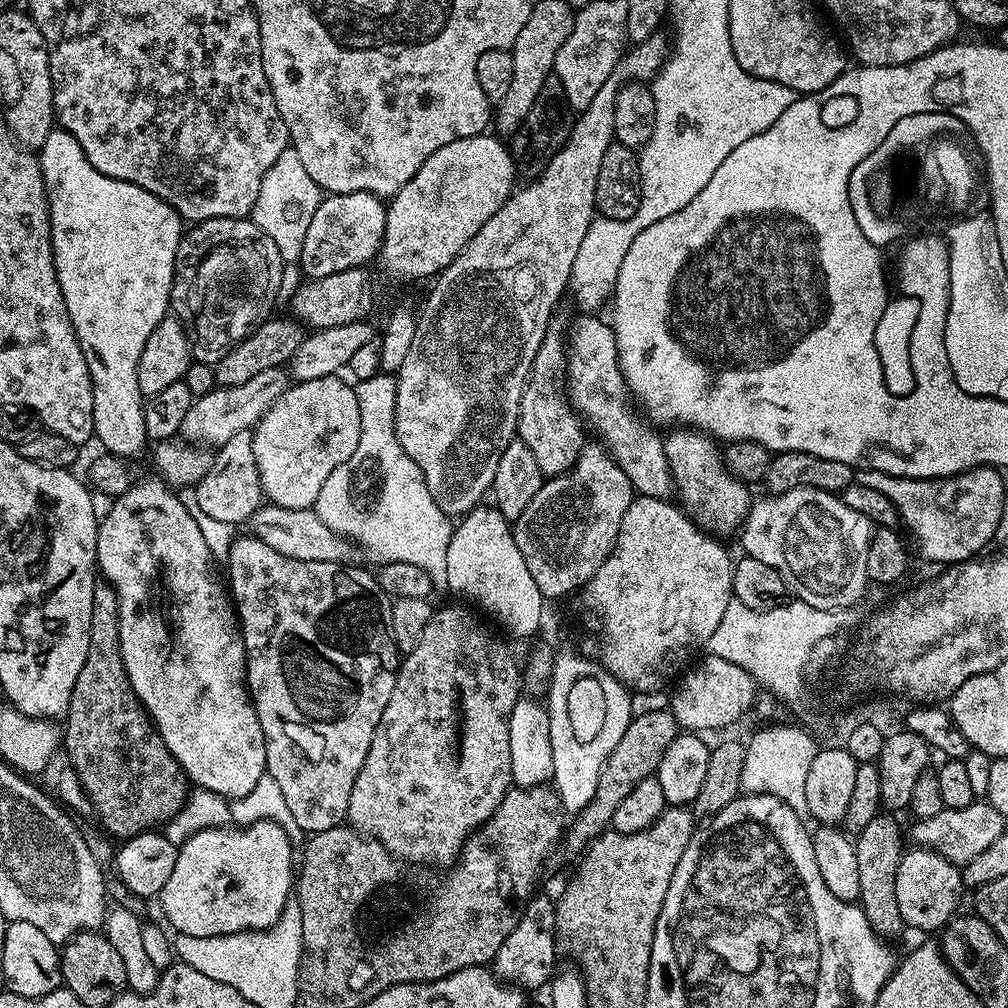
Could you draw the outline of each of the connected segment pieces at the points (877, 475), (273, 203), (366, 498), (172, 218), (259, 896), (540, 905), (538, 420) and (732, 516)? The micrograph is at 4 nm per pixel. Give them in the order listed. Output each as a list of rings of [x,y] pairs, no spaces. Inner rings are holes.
[[[987,466],[938,480],[891,476],[866,468],[857,471],[854,480],[890,498],[900,516],[900,524],[908,527],[909,537],[912,535],[916,539],[922,559],[940,564],[936,566],[951,566],[979,557],[985,551],[983,548],[997,539],[998,522],[1002,518],[1002,506],[1006,503],[1004,480],[1000,476],[1003,475],[997,469]]]
[[[291,146],[278,156],[277,161],[266,172],[266,176],[262,180],[262,190],[259,192],[258,202],[252,208],[250,219],[273,239],[286,264],[294,264],[299,261],[307,227],[310,226],[310,221],[314,218],[314,213],[323,197],[322,189],[303,169],[298,152]]]
[[[377,374],[359,381],[355,385],[358,400],[358,411],[361,415],[361,438],[354,454],[346,459],[322,485],[314,510],[326,526],[346,536],[357,545],[369,548],[384,562],[410,562],[410,566],[422,566],[432,578],[433,589],[447,589],[446,582],[446,550],[450,546],[450,538],[454,527],[453,521],[441,510],[434,494],[430,494],[430,486],[426,486],[426,478],[422,478],[422,470],[406,454],[396,437],[396,382],[392,374]]]
[[[56,126],[38,150],[42,178],[48,195],[48,221],[52,227],[52,253],[62,286],[62,298],[76,327],[86,366],[90,370],[94,390],[94,436],[101,449],[112,454],[136,452],[146,444],[148,431],[144,421],[145,396],[138,386],[138,358],[142,346],[150,338],[150,330],[158,326],[170,312],[172,279],[176,269],[176,251],[182,235],[182,221],[162,198],[94,170],[78,146],[78,138]]]
[[[258,820],[253,824],[243,826],[221,826],[219,828],[203,828],[201,832],[196,832],[189,836],[187,840],[179,845],[174,862],[174,871],[170,874],[170,879],[166,881],[166,886],[160,891],[158,903],[164,911],[164,916],[180,931],[181,937],[185,936],[232,936],[235,932],[255,932],[257,930],[267,930],[280,921],[280,915],[284,913],[284,907],[290,903],[290,897],[294,892],[294,856],[292,860],[293,841],[289,840],[286,830],[282,826],[275,824],[273,820]]]
[[[533,895],[523,905],[518,926],[506,934],[506,942],[498,946],[498,954],[492,959],[491,967],[501,980],[521,989],[540,988],[551,981],[557,971],[556,965],[556,900],[553,897]]]
[[[549,330],[544,333],[538,354],[534,354],[534,362],[524,382],[516,423],[518,439],[530,446],[530,454],[534,454],[541,472],[548,478],[567,472],[576,463],[586,443],[584,432],[580,429],[581,417],[568,397],[567,371],[568,345],[565,333]]]
[[[680,426],[676,430],[677,432],[664,436],[664,449],[675,489],[678,496],[680,492],[681,498],[684,499],[683,507],[701,525],[709,529],[741,523],[753,502],[753,497],[748,496],[749,485],[728,471],[721,445],[712,436],[688,426]]]

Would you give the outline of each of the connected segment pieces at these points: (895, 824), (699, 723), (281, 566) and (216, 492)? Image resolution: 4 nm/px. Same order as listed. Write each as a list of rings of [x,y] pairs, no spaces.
[[[876,815],[870,819],[864,829],[858,832],[854,840],[858,854],[858,890],[860,891],[858,903],[874,931],[884,938],[896,936],[906,928],[894,886],[898,878],[900,860],[906,851],[906,843],[904,844],[904,832],[900,829],[899,822],[892,816],[895,815]]]
[[[711,654],[705,657],[697,668],[689,667],[679,677],[670,704],[677,725],[692,734],[704,730],[700,728],[730,727],[735,720],[742,719],[751,710],[758,691],[756,680],[746,670],[742,670],[742,666],[734,666],[734,662],[726,662],[726,658]]]
[[[237,535],[233,539],[228,551],[227,583],[230,585],[230,599],[236,610],[240,634],[244,637],[244,653],[248,659],[246,677],[248,694],[258,714],[258,722],[262,726],[266,742],[266,774],[274,778],[274,782],[278,782],[282,798],[286,798],[286,806],[290,809],[290,814],[294,814],[294,822],[298,822],[301,833],[311,834],[338,828],[345,823],[350,806],[350,790],[354,790],[358,770],[362,770],[362,762],[366,762],[366,754],[370,754],[370,742],[374,742],[374,730],[382,718],[382,710],[386,710],[386,702],[390,702],[396,671],[400,668],[402,654],[396,648],[394,634],[390,630],[392,600],[388,593],[382,590],[379,579],[373,573],[371,576],[364,568],[352,568],[356,566],[348,562],[343,564],[302,562],[298,558],[286,558],[286,554],[278,554],[278,550],[266,546],[266,542],[262,542],[256,536],[243,535]]]
[[[251,431],[234,434],[226,443],[215,449],[210,470],[194,485],[195,507],[206,518],[226,522],[233,526],[243,525],[262,506],[265,499],[260,485],[258,464],[254,456],[254,438]]]

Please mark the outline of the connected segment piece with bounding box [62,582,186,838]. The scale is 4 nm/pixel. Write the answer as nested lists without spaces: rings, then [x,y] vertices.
[[[107,582],[97,583],[92,603],[90,650],[74,682],[74,694],[70,694],[70,706],[66,713],[68,725],[62,728],[62,748],[68,751],[67,763],[78,774],[87,801],[96,806],[96,812],[108,830],[107,835],[127,838],[172,819],[172,815],[184,805],[186,777],[132,692],[124,664],[120,660],[117,616],[116,594],[112,591],[112,585]]]

